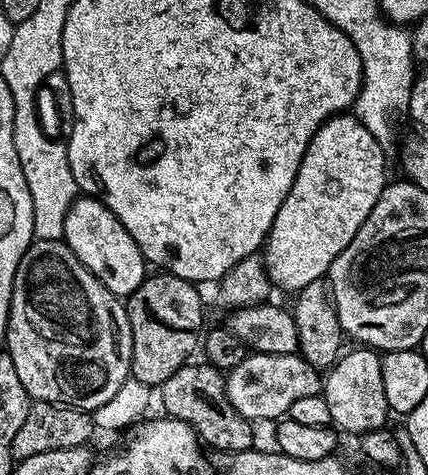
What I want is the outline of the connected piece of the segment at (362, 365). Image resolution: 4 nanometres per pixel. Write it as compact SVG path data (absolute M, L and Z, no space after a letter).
M353 348L348 353L346 351L343 355L338 357L337 362L330 367L330 370L326 373L323 380L322 398L327 402L327 408L330 409L331 418L334 425L340 431L347 431L354 436L360 436L367 431L375 431L382 429L388 422L387 416L390 417L391 411L387 404L387 398L385 398L385 390L383 388L383 376L382 376L382 357L371 348Z

